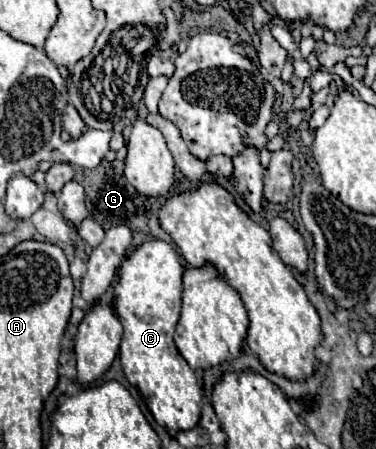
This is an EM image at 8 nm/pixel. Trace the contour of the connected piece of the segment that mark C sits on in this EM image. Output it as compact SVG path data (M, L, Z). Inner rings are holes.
M148 240L122 262L114 286L114 312L124 326L120 362L128 382L142 394L154 420L164 428L190 430L200 420L202 390L196 372L180 356L172 336L180 316L182 264L176 248Z

